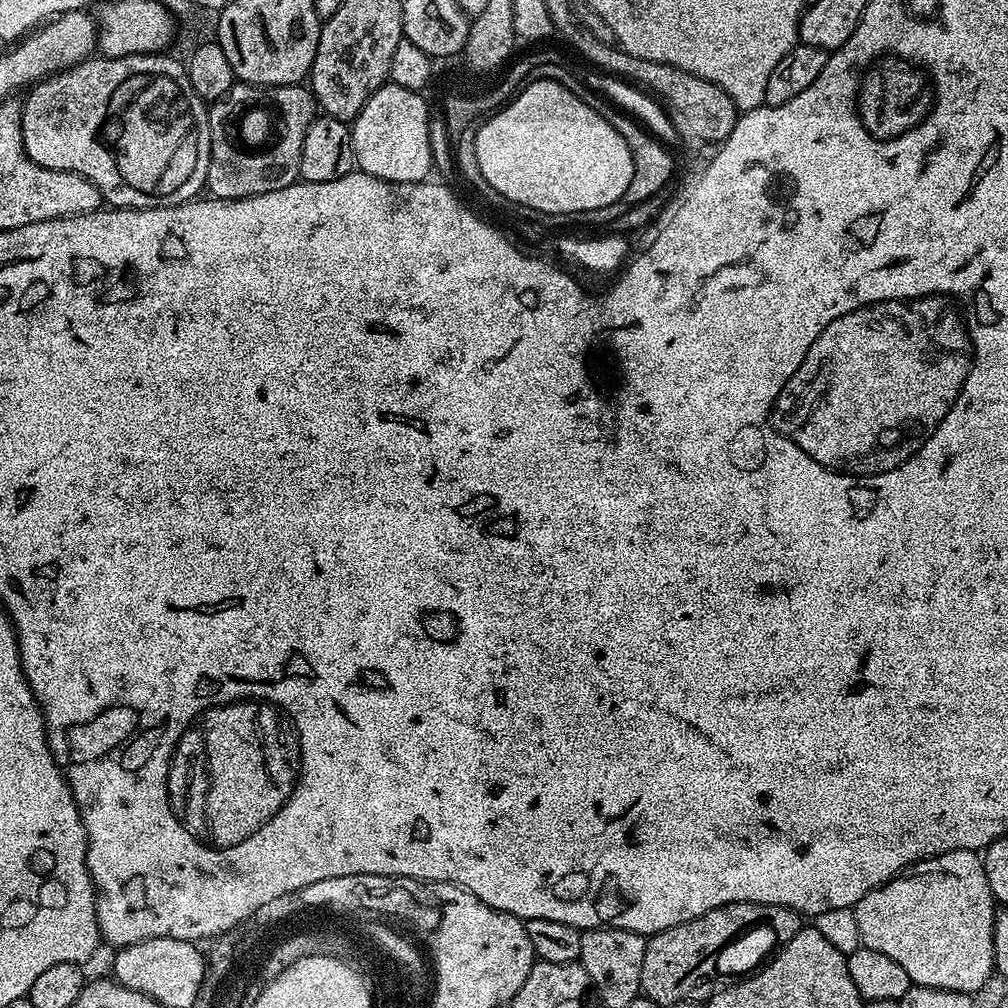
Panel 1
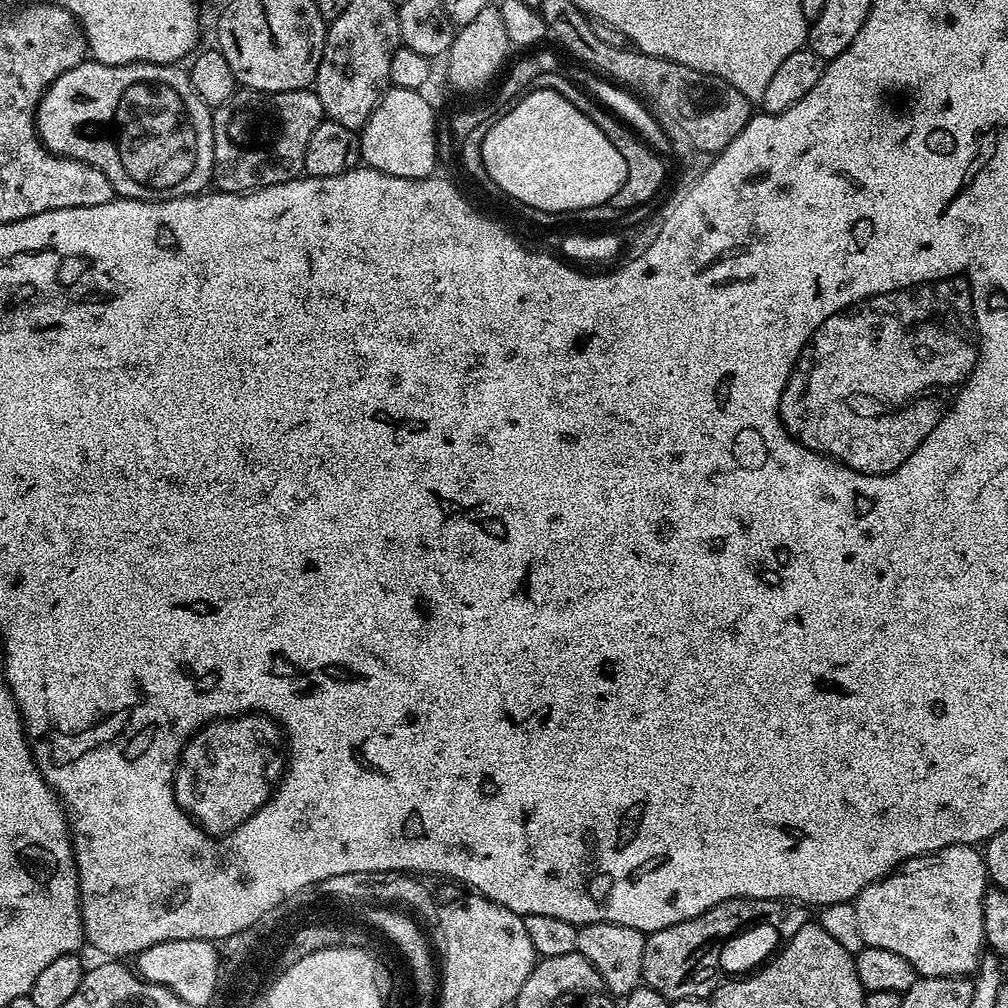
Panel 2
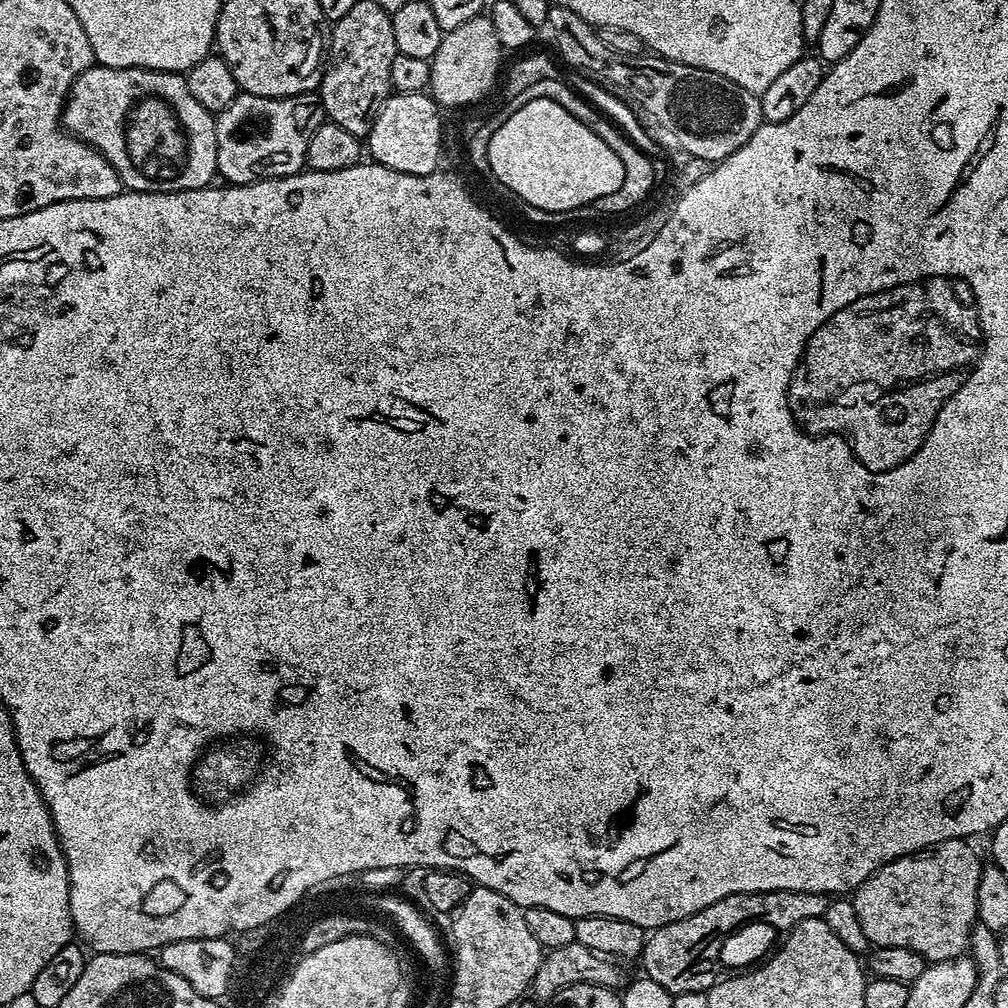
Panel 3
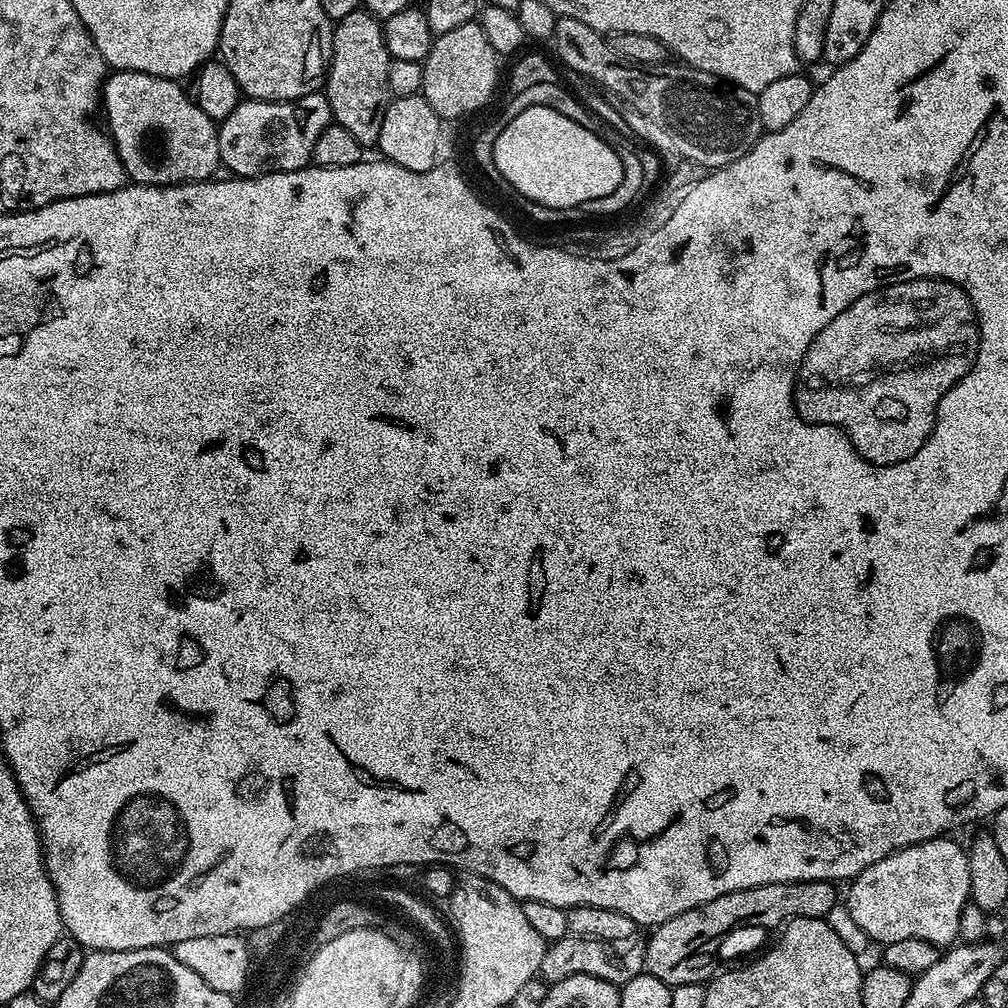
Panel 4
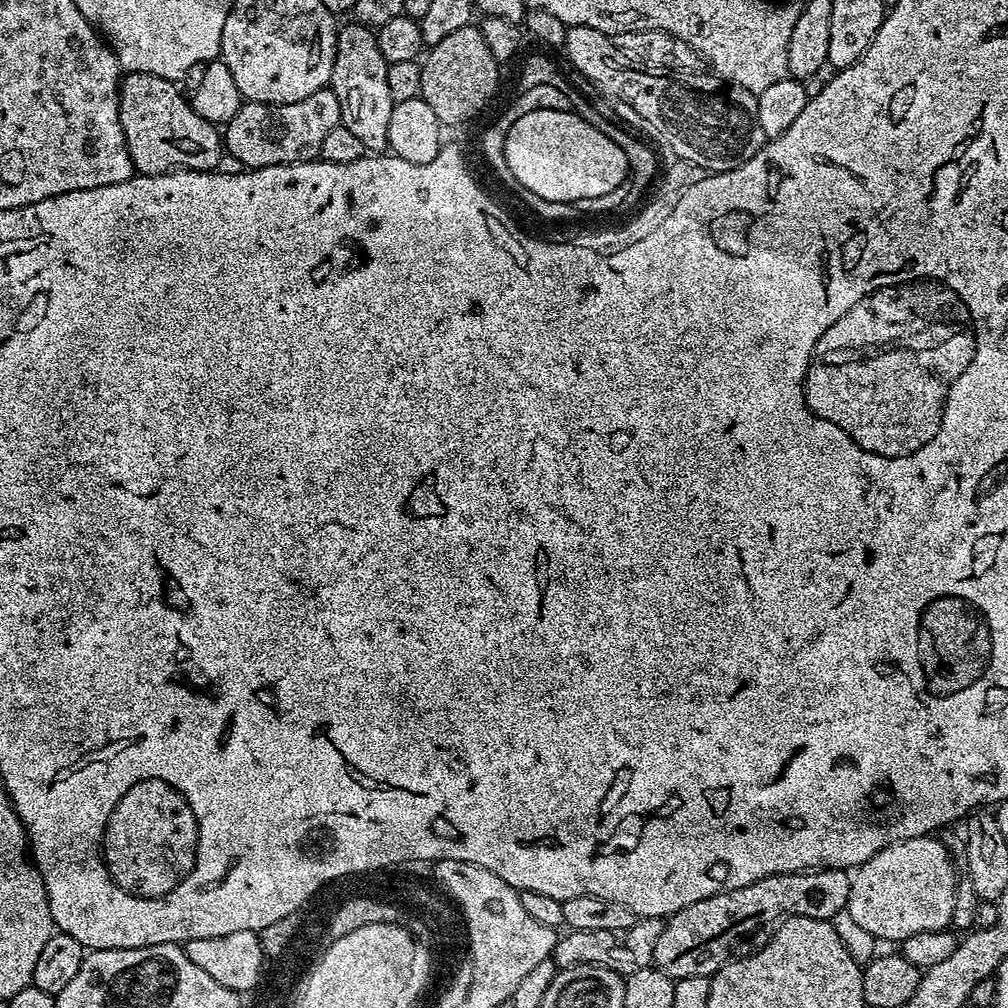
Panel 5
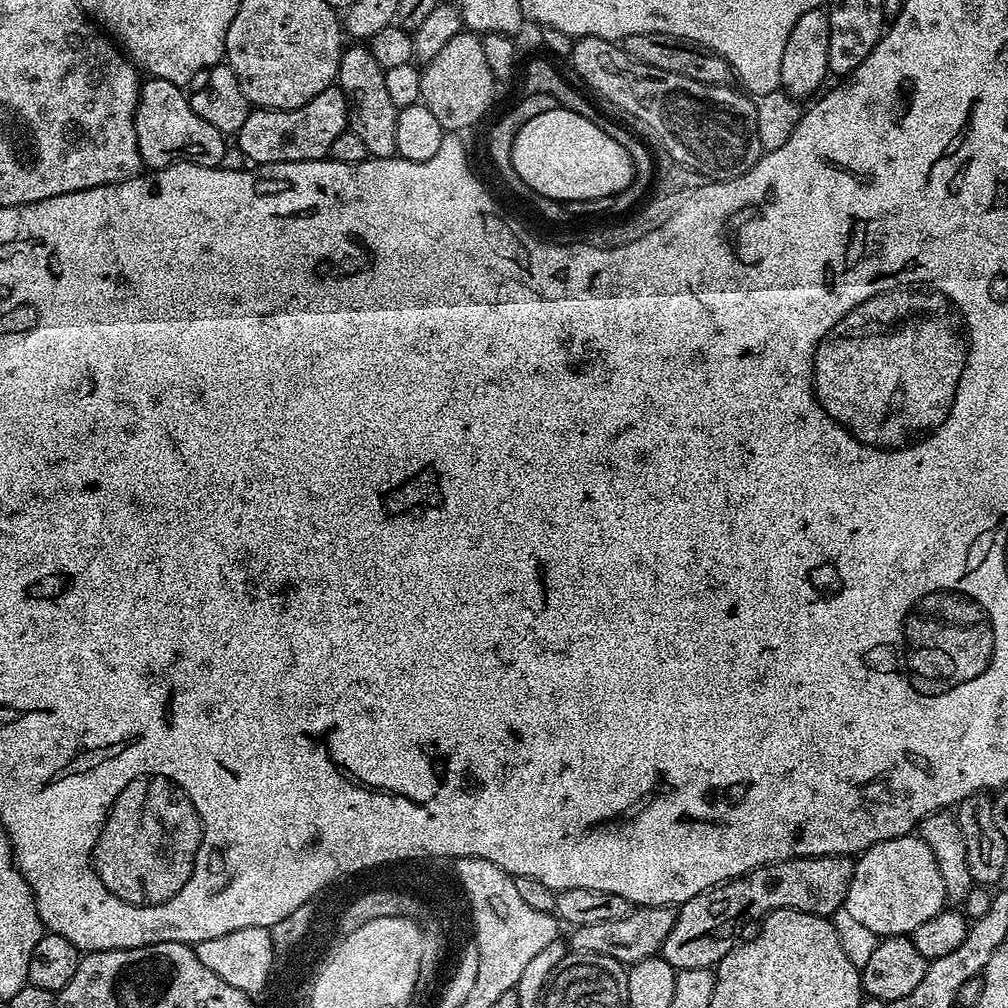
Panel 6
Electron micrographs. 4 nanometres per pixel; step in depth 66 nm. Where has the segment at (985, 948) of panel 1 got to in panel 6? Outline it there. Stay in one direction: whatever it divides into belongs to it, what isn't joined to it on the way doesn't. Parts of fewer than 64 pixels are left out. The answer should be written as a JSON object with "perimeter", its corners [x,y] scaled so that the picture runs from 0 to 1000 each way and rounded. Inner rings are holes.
{"perimeter":[[[902,827],[871,835],[853,846],[848,854],[837,902],[853,918],[867,923],[871,931],[901,929],[915,919],[915,915],[923,915],[923,911],[938,901],[935,866],[923,839],[919,839],[912,828]]]}

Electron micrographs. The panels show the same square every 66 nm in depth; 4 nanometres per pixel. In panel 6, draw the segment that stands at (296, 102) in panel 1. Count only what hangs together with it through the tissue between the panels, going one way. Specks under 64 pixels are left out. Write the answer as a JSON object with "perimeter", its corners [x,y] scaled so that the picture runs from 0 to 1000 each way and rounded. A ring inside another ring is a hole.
{"perimeter":[[[330,85],[295,107],[254,107],[247,110],[232,139],[239,153],[250,159],[246,161],[257,165],[322,158],[331,137],[343,130],[346,130],[345,99],[336,85]]]}

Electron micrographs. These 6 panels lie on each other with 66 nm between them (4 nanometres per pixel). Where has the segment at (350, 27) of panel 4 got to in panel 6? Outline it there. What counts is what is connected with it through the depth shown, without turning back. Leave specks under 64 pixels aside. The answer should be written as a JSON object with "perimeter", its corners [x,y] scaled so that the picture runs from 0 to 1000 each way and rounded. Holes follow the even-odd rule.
{"perimeter":[[[342,47],[337,53],[335,85],[345,99],[345,125],[363,145],[366,156],[374,159],[388,159],[393,155],[395,145],[395,109],[387,101],[383,90],[382,68],[375,65],[368,47]]]}

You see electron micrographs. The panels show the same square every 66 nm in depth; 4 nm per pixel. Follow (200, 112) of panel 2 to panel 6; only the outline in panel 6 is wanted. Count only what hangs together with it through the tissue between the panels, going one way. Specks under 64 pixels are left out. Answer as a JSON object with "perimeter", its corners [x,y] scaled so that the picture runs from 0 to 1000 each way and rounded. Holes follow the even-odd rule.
{"perimeter":[[[147,77],[139,84],[139,100],[135,106],[135,132],[137,133],[137,149],[140,160],[148,168],[167,167],[171,163],[195,163],[213,167],[221,164],[223,132],[212,129],[208,121],[196,117],[188,105],[184,88],[178,83],[170,83],[164,79]]]}

